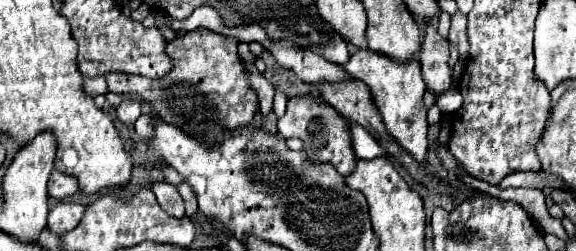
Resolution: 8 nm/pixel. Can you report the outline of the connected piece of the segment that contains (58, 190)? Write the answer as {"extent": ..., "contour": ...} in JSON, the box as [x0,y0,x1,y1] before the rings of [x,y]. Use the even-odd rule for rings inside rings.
{"extent":[48,169,78,199],"contour":[[[58,169],[52,171],[50,175],[50,183],[48,183],[48,195],[62,199],[68,195],[74,195],[78,191],[78,179],[74,175],[66,175]]]}

